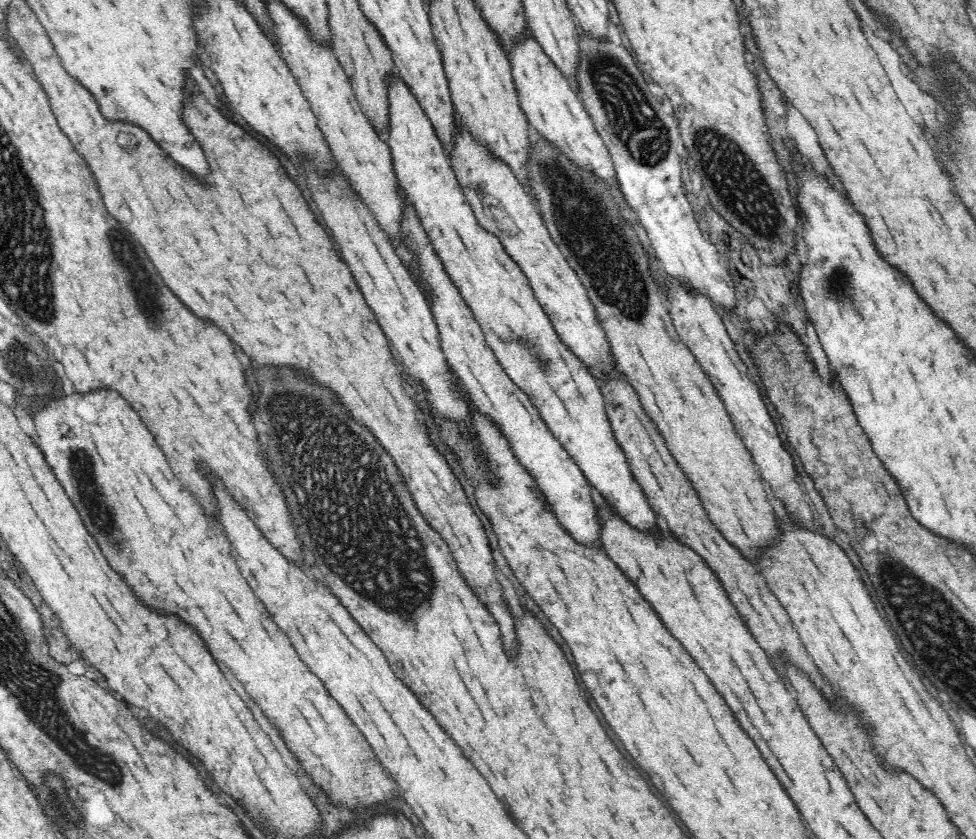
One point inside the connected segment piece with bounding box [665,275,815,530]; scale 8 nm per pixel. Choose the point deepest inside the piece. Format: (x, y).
(697, 321)

